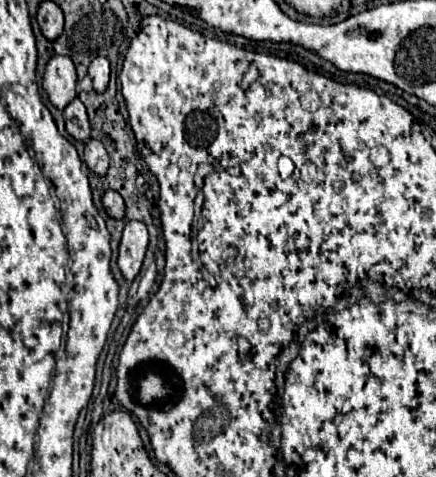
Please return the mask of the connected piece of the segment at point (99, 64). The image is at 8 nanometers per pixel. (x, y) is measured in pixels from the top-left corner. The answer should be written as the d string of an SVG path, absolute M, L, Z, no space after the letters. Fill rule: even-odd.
M102 56L92 60L88 74L90 74L92 82L94 82L94 90L104 92L106 86L108 86L108 80L110 80L110 62L106 58L102 58Z

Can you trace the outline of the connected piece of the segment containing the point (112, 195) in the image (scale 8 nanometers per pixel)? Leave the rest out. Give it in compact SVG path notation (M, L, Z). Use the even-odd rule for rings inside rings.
M106 190L104 198L102 198L102 204L104 204L108 216L124 218L124 200L116 190Z

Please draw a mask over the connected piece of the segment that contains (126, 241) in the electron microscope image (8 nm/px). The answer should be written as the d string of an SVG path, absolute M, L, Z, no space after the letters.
M130 220L124 226L122 242L120 242L120 256L118 266L126 280L134 280L142 268L144 256L148 250L148 228L140 220Z

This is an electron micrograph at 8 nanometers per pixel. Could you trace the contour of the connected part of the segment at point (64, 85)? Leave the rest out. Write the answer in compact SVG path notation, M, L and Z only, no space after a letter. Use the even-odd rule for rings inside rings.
M68 56L50 58L42 88L58 110L64 110L76 98L76 68Z

